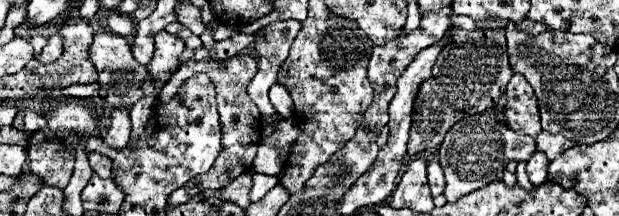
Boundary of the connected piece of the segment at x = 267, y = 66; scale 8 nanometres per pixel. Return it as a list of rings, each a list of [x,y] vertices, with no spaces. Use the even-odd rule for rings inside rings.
[[[295,20],[289,22],[273,22],[261,28],[255,34],[255,48],[259,54],[259,70],[249,84],[249,96],[259,108],[261,116],[271,118],[275,108],[269,102],[269,88],[277,82],[277,72],[281,62],[287,60],[293,38],[301,30],[301,24]]]

